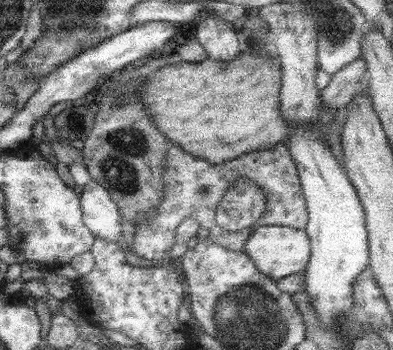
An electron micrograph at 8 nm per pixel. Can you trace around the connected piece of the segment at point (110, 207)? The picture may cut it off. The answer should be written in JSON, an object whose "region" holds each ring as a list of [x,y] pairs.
{"region":[[[84,163],[68,164],[74,184],[82,188],[81,212],[86,228],[95,239],[119,244],[122,237],[121,213],[111,195],[90,177]]]}

